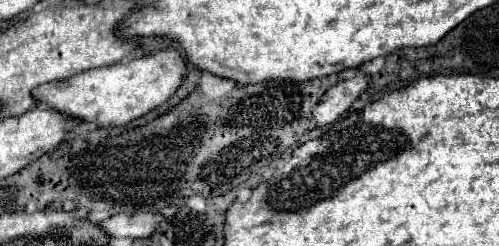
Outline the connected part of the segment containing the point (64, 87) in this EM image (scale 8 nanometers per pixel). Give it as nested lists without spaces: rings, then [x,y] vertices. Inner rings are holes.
[[[166,48],[152,56],[138,56],[128,60],[128,64],[118,62],[86,74],[78,74],[64,82],[42,84],[32,90],[32,98],[42,106],[48,106],[60,114],[78,118],[82,124],[94,122],[98,128],[126,126],[128,122],[148,114],[150,110],[164,104],[180,86],[186,76],[186,66],[178,50]]]

